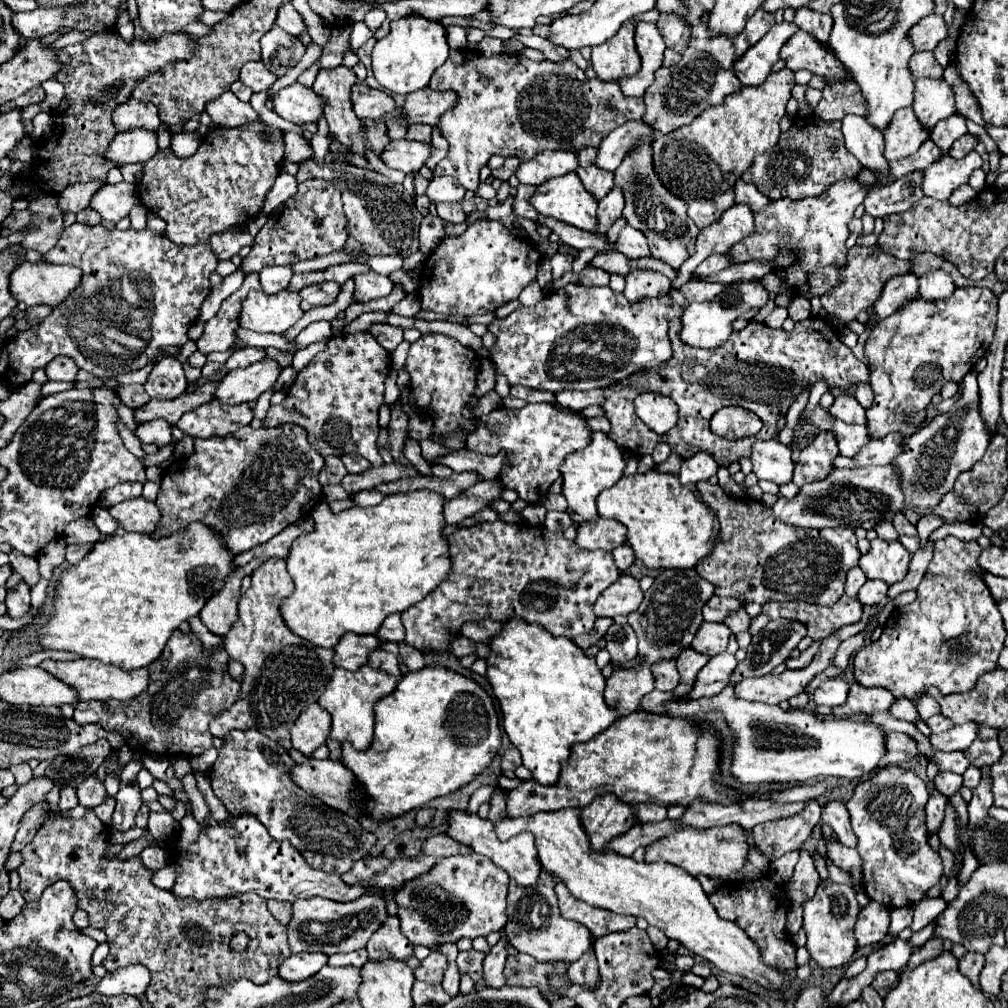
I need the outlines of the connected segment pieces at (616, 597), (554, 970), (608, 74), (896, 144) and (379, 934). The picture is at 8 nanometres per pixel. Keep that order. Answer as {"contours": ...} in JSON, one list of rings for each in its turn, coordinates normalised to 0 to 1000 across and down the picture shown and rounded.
{"contours":[[[[616,569],[612,577],[608,577],[600,587],[596,587],[588,605],[592,611],[622,611],[636,599],[636,595],[638,585],[634,583],[634,575],[624,569]]],[[[515,946],[515,948],[505,948],[501,954],[501,976],[505,978],[531,978],[537,982],[537,986],[549,994],[555,992],[559,986],[549,984],[545,980],[545,966],[563,966],[563,958],[559,956],[545,956],[545,954],[533,954],[527,948]]],[[[622,20],[614,32],[600,44],[588,46],[586,62],[592,77],[600,81],[612,81],[620,75],[630,75],[636,65],[636,56],[630,48],[630,22]]],[[[904,105],[890,109],[884,123],[876,131],[878,157],[884,161],[904,155],[918,139],[922,139],[922,133],[924,131],[918,131],[918,127],[914,127],[914,119],[910,119],[910,113]]],[[[386,909],[386,913],[368,929],[362,940],[366,944],[366,952],[370,954],[378,954],[384,950],[404,954],[406,950],[410,950],[412,938],[406,937],[406,933],[402,933],[398,919],[396,919],[396,911]]]]}

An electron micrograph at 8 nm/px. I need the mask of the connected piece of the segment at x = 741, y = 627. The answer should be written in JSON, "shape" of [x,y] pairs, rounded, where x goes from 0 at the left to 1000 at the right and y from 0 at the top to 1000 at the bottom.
{"shape":[[[731,605],[731,607],[727,607],[719,613],[719,619],[727,625],[727,629],[741,627],[743,621],[745,621],[745,611],[739,605]]]}

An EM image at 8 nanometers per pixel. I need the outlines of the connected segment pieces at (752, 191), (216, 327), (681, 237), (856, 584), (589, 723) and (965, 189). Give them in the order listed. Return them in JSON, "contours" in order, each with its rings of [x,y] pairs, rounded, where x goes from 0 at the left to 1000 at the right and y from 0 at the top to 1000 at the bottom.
{"contours":[[[[731,179],[729,183],[729,200],[737,200],[745,204],[747,210],[753,210],[755,206],[761,206],[765,200],[761,194],[755,194],[755,190],[747,183],[739,183],[737,179]]],[[[253,270],[243,274],[241,284],[231,294],[227,294],[219,302],[215,313],[203,321],[203,327],[201,327],[199,335],[195,337],[195,345],[201,351],[213,349],[213,347],[225,347],[231,341],[233,325],[237,323],[235,313],[239,312],[239,300],[247,292],[247,288],[259,288],[257,272],[253,272]]],[[[640,141],[616,161],[616,165],[610,169],[610,183],[614,183],[620,190],[618,214],[622,216],[624,224],[636,228],[642,234],[648,256],[658,258],[672,268],[684,256],[682,242],[686,240],[686,236],[689,238],[693,226],[682,214],[682,202],[678,198],[672,198],[664,188],[660,188],[660,185],[648,171],[646,141]]],[[[850,562],[850,563],[844,563],[844,565],[840,567],[838,589],[844,591],[844,593],[848,593],[850,587],[852,587],[852,583],[858,579],[858,575],[860,575],[860,571],[858,571],[858,567],[856,567],[852,562]]],[[[507,613],[499,627],[487,635],[487,649],[483,653],[483,675],[495,694],[499,708],[499,722],[509,740],[519,750],[519,760],[527,764],[529,772],[539,780],[551,780],[557,758],[564,752],[564,744],[572,736],[582,736],[590,728],[602,724],[612,714],[612,702],[600,694],[600,671],[590,653],[582,651],[568,635],[545,629],[537,619],[523,619],[517,613]]],[[[957,183],[957,185],[949,187],[949,188],[943,192],[941,200],[943,200],[945,204],[955,204],[955,202],[963,200],[967,194],[969,194],[969,190],[967,190],[967,188],[965,188],[961,183]]]]}

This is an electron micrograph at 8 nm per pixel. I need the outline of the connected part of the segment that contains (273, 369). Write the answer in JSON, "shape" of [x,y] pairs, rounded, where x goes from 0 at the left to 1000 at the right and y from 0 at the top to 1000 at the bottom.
{"shape":[[[261,355],[245,365],[229,367],[219,377],[213,395],[223,401],[239,401],[255,397],[261,389],[269,387],[279,371],[279,361],[271,355]]]}

